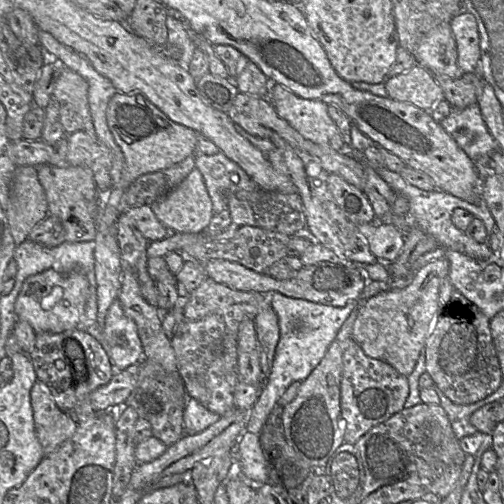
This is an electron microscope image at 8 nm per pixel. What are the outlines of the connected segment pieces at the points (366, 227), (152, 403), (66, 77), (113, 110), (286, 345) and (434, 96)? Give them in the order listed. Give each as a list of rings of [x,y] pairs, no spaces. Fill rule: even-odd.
[[[379,221],[356,225],[366,237],[374,256],[385,264],[395,261],[404,244],[404,233],[392,224]]]
[[[144,359],[137,364],[139,365],[138,382],[124,405],[133,407],[139,417],[146,419],[151,424],[152,436],[135,445],[137,462],[146,463],[160,457],[168,446],[183,436],[183,415],[189,396],[178,371],[166,372],[160,364]]]
[[[65,66],[55,84],[53,98],[61,104],[72,105],[82,118],[83,130],[99,141],[91,117],[88,88],[88,82],[81,75]]]
[[[117,92],[108,103],[107,124],[124,154],[123,183],[120,187],[113,187],[121,191],[121,197],[127,187],[141,175],[170,168],[197,152],[199,135],[194,130],[173,122],[141,93]]]
[[[279,292],[269,295],[270,305],[278,317],[279,341],[275,350],[272,370],[264,380],[259,397],[249,411],[249,420],[243,432],[259,435],[269,414],[278,405],[278,399],[294,382],[305,380],[325,356],[338,331],[359,305],[351,300],[343,307],[324,305],[305,299],[285,296]]]
[[[414,65],[410,70],[385,80],[388,97],[408,102],[423,110],[430,111],[444,99],[444,93],[429,71]]]

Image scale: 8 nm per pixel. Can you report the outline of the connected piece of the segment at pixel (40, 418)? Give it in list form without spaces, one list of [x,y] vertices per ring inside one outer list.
[[[39,380],[30,393],[37,438],[44,455],[54,452],[77,430],[77,422],[54,402],[49,390]]]

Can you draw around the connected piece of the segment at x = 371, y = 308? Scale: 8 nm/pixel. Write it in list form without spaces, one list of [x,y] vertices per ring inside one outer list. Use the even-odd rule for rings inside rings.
[[[439,257],[420,267],[407,287],[388,288],[363,302],[353,324],[352,338],[365,354],[390,364],[401,375],[408,377],[413,372],[422,349],[425,349],[440,307],[439,288],[449,272],[446,257]]]

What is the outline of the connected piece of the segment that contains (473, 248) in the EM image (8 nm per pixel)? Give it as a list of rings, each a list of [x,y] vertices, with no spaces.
[[[386,167],[377,168],[375,171],[396,194],[403,195],[409,199],[409,217],[426,233],[432,235],[440,246],[445,249],[459,251],[481,263],[488,263],[495,258],[495,254],[487,245],[477,243],[470,235],[460,231],[451,220],[453,210],[455,208],[463,208],[469,211],[474,217],[480,219],[484,223],[487,233],[490,235],[497,227],[490,210],[482,199],[479,202],[468,202],[439,189],[426,191],[408,183],[399,174],[390,171]]]

